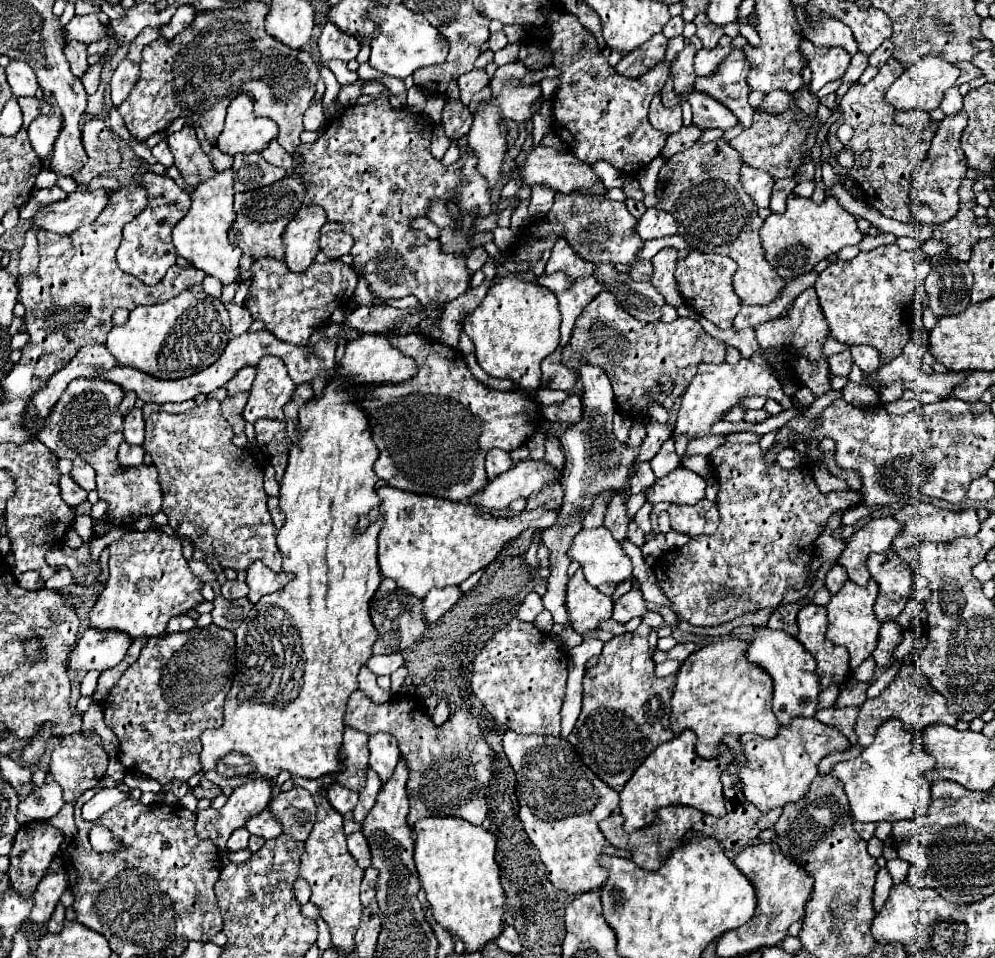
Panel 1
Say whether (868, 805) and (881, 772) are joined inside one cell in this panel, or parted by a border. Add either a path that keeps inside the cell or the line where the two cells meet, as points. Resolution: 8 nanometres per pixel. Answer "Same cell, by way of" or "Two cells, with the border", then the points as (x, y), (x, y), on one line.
Same cell, by way of (874, 789)

